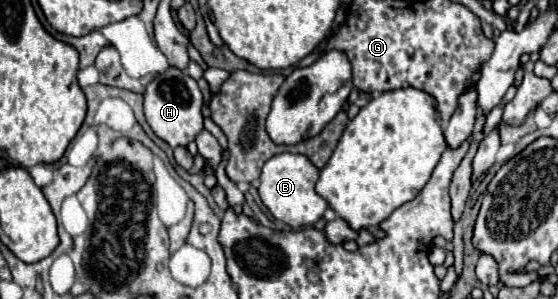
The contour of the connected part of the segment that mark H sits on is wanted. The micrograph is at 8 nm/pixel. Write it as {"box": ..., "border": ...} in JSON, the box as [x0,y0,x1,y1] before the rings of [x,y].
{"box":[143,68,203,148],"border":[[[169,68],[165,74],[155,76],[155,80],[147,86],[143,98],[145,98],[143,106],[145,106],[147,124],[171,148],[187,146],[203,130],[203,116],[201,116],[203,94],[201,94],[197,82],[191,76],[183,74],[183,70]]]}

